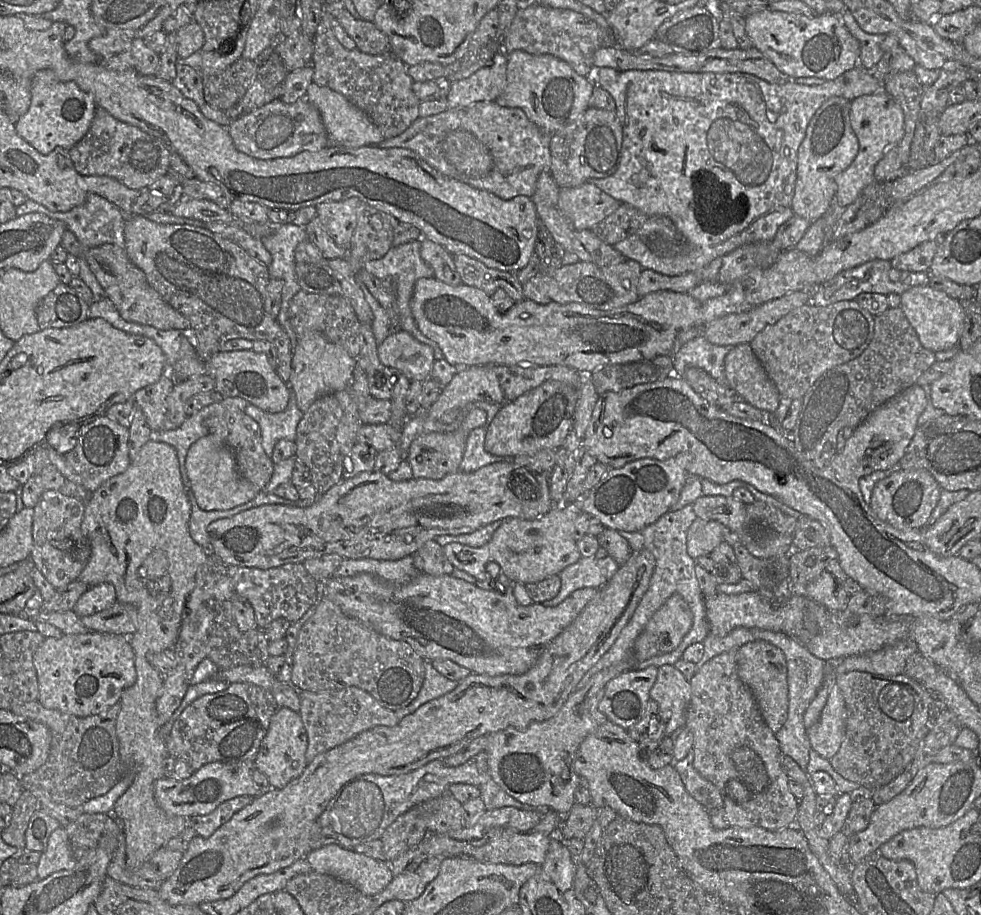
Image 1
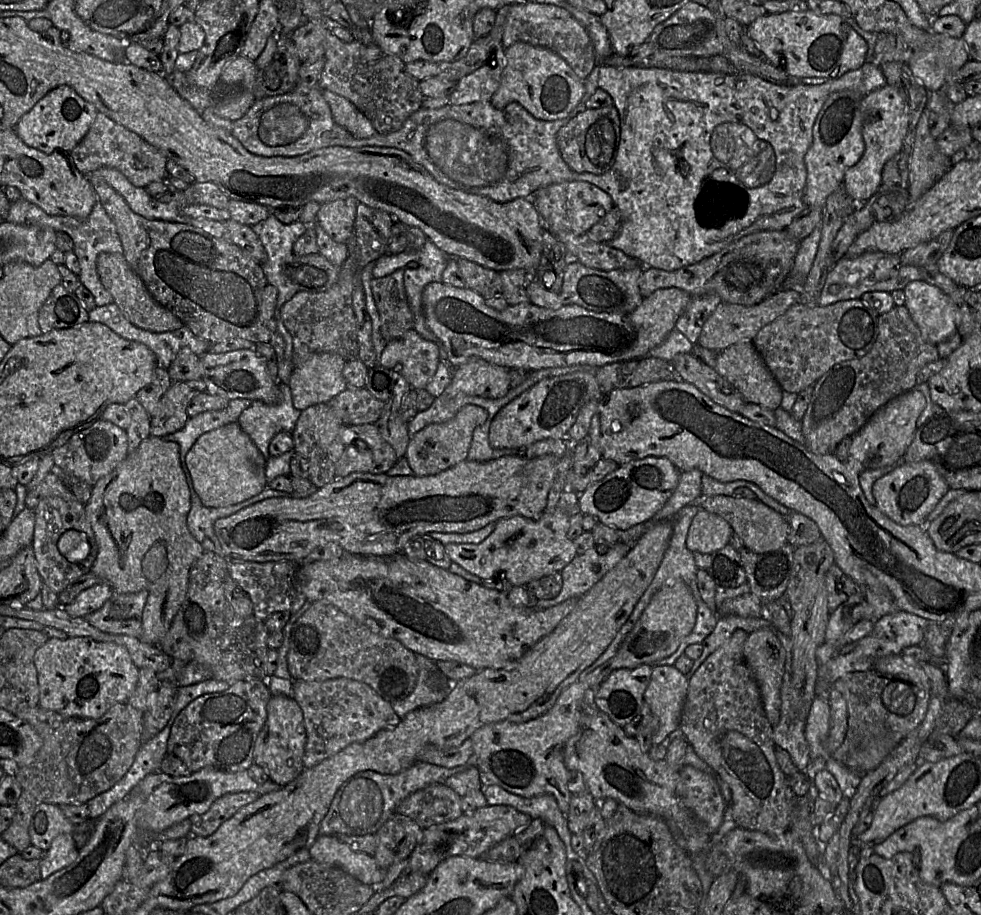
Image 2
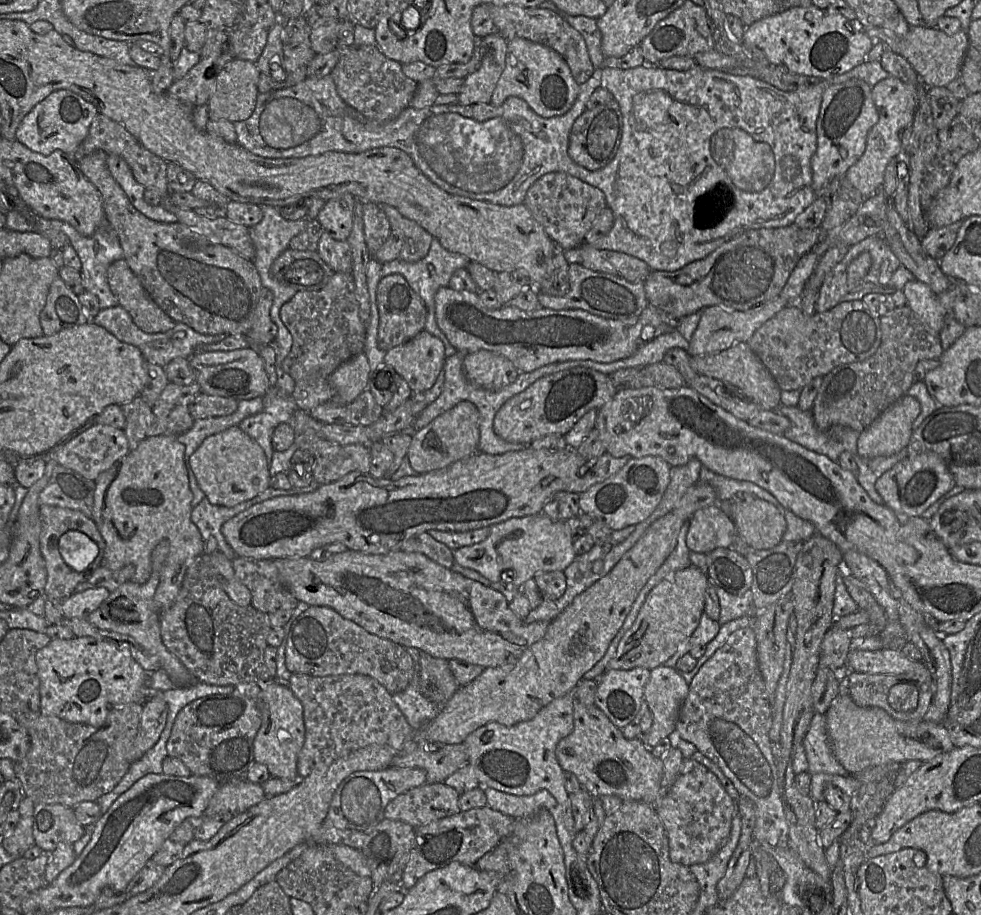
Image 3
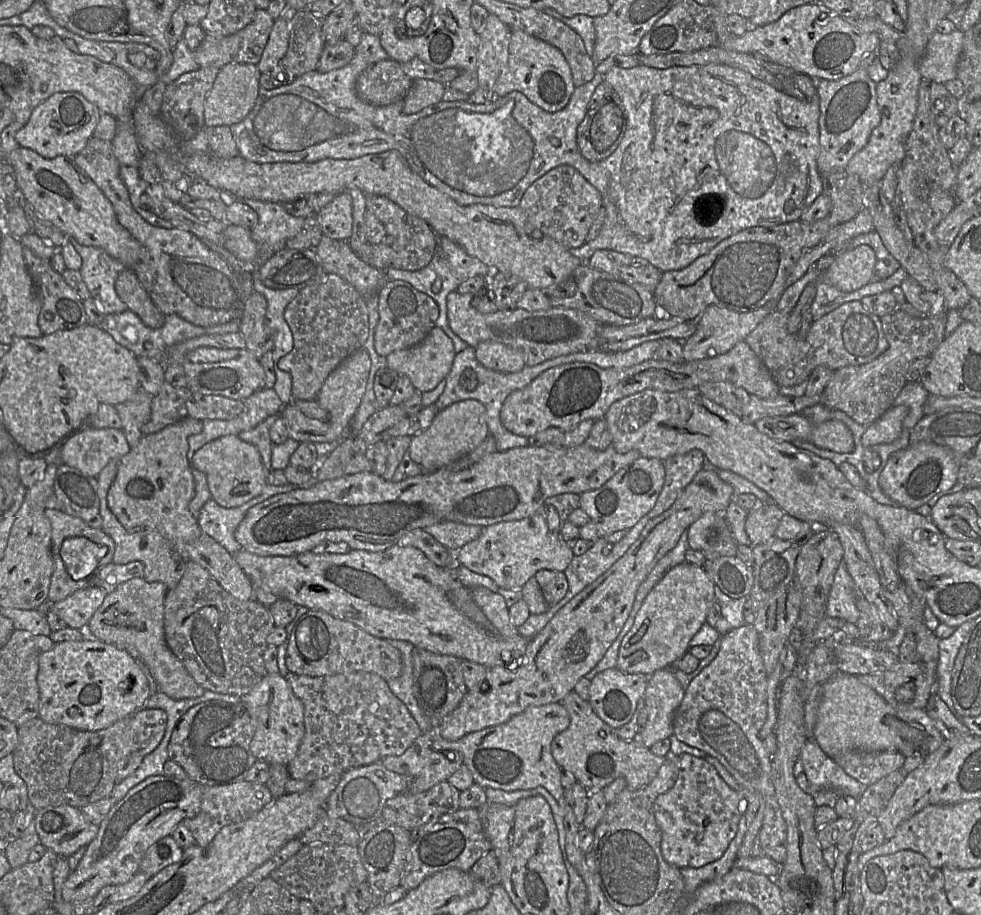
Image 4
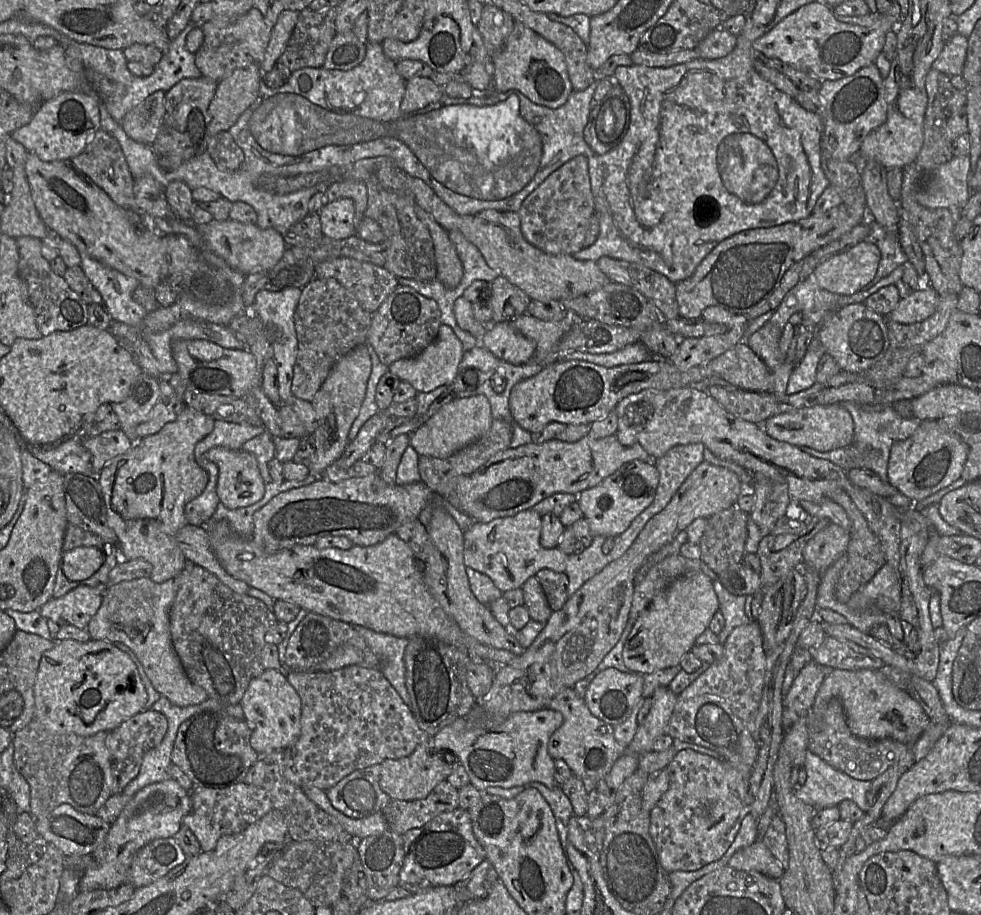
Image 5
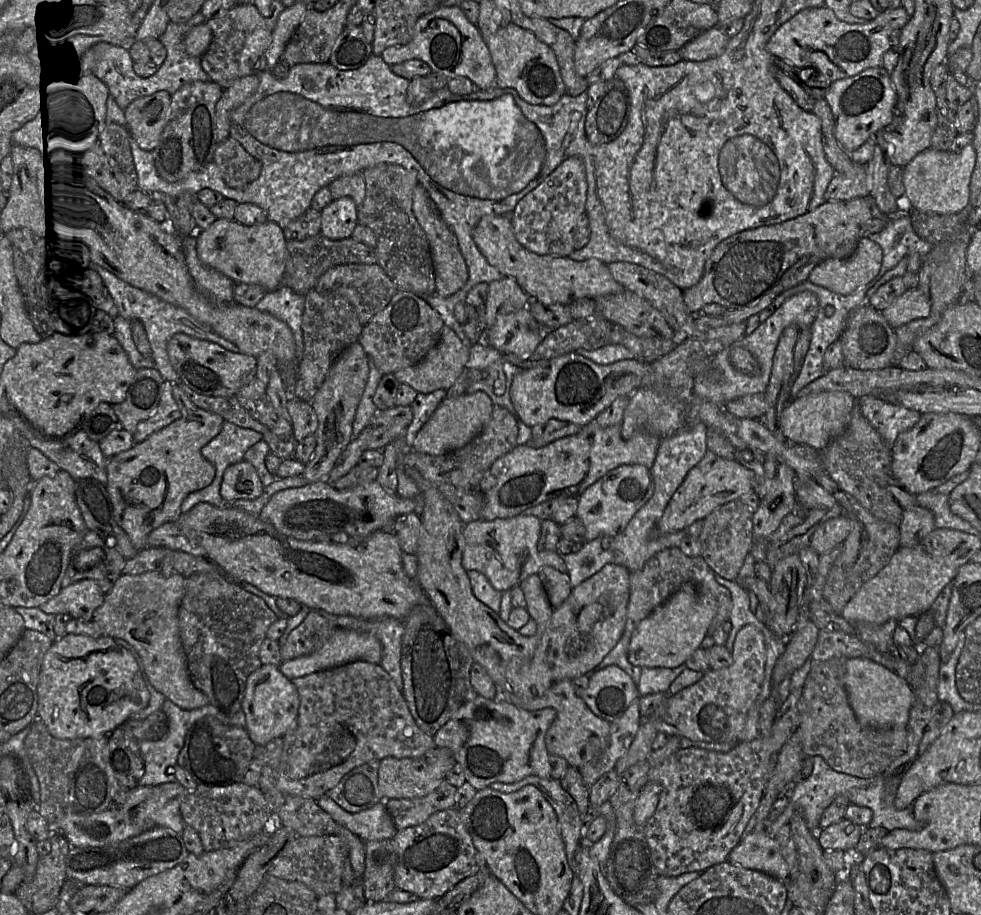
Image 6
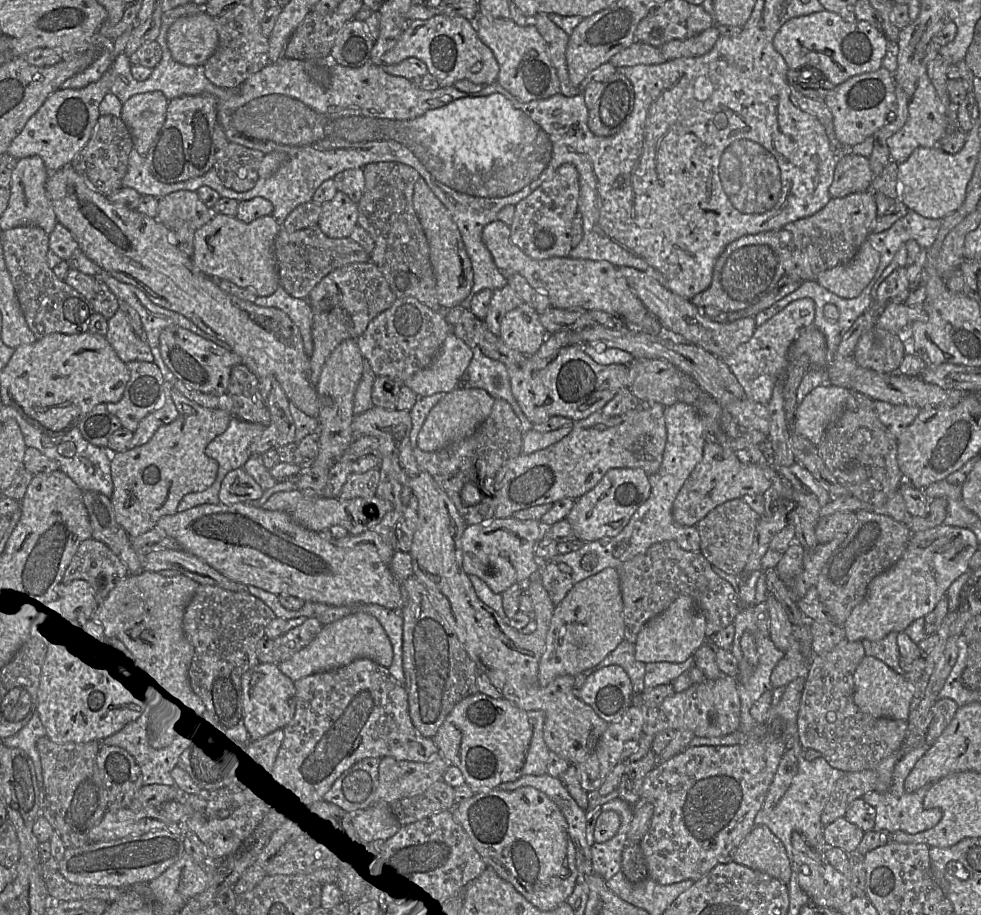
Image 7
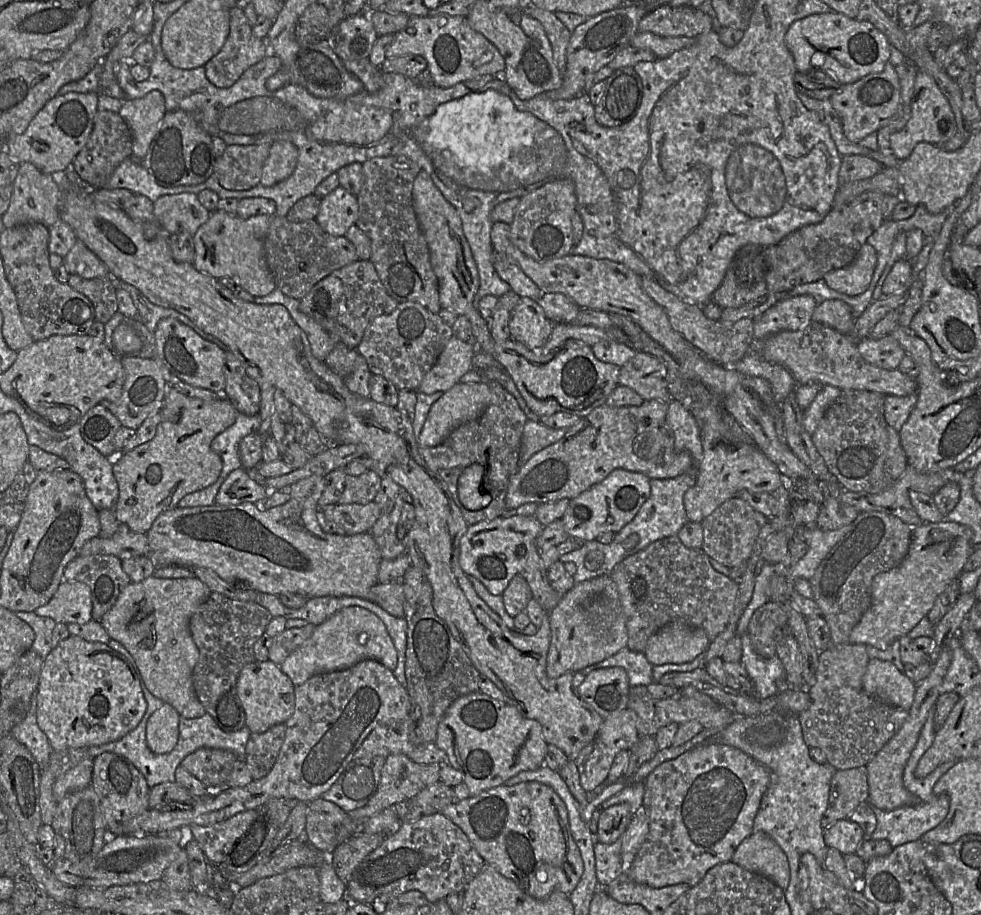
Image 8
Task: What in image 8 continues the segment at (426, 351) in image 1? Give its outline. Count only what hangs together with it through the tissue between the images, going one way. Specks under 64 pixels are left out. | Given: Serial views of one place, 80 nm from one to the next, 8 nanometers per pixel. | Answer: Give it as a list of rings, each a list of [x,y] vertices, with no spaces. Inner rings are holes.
[[[452,336],[434,366],[424,375],[417,392],[444,393],[460,383],[461,377],[473,369],[472,358],[476,350],[477,346]]]

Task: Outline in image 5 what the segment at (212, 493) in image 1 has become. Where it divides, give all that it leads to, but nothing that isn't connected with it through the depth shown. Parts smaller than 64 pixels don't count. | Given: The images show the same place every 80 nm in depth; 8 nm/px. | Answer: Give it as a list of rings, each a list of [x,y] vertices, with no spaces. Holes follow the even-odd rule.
[[[214,447],[205,453],[206,459],[218,467],[216,492],[220,502],[229,509],[252,505],[259,501],[265,493],[265,482],[260,474],[257,460],[251,453]]]

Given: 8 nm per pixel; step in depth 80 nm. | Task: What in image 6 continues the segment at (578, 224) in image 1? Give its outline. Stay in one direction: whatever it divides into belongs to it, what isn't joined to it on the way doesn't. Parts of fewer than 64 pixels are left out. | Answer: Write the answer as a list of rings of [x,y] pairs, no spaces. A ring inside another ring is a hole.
[[[570,157],[515,206],[512,226],[516,240],[538,255],[568,257],[575,250],[574,233],[578,218],[585,214],[586,194],[584,162],[580,157]]]

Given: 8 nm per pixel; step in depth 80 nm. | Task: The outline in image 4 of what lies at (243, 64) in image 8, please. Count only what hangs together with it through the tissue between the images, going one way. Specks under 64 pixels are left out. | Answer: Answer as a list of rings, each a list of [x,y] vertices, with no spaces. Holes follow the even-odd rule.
[[[257,8],[252,21],[238,32],[221,38],[205,35],[195,50],[195,59],[200,67],[222,68],[233,62],[257,65],[274,23],[267,10]]]

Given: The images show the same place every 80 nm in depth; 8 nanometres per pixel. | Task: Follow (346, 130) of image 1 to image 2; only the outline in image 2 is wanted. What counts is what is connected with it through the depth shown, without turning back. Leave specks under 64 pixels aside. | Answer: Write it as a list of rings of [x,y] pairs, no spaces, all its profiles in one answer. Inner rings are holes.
[[[323,90],[323,97],[330,106],[334,121],[354,137],[368,138],[377,133],[371,121],[349,100],[329,90]]]

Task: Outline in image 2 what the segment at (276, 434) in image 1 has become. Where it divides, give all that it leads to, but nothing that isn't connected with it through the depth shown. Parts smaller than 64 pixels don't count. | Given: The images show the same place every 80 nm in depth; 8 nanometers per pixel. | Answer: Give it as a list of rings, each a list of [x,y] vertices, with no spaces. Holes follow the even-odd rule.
[[[278,383],[280,402],[276,405],[267,405],[262,401],[252,401],[239,416],[238,424],[249,435],[266,462],[271,457],[269,444],[279,432],[289,432],[295,428],[301,414],[292,401],[290,388],[287,384]]]

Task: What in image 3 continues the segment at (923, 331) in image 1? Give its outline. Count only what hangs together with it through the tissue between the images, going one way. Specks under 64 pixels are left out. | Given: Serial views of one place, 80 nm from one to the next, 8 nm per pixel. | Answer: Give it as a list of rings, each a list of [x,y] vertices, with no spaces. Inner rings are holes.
[[[913,279],[904,285],[903,292],[907,305],[917,317],[931,329],[940,333],[948,313],[942,308],[937,295],[931,288],[924,282]]]

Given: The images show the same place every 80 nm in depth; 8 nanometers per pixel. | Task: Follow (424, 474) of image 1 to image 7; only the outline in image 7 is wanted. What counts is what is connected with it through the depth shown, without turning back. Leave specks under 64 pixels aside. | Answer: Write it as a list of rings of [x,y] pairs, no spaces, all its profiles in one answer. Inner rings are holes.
[[[462,385],[446,393],[426,417],[418,434],[417,448],[433,452],[470,437],[490,415],[494,400],[483,389]]]

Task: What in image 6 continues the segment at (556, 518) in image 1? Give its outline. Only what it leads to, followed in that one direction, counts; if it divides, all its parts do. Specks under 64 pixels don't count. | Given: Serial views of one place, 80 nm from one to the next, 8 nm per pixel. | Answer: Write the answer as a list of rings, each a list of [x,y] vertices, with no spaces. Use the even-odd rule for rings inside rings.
[[[518,515],[493,521],[477,520],[464,525],[465,546],[462,566],[466,571],[482,573],[494,589],[505,592],[520,584],[529,576],[538,574],[545,566],[561,573],[567,573],[567,567],[558,551],[541,552],[537,549],[541,534],[541,520],[535,516]]]

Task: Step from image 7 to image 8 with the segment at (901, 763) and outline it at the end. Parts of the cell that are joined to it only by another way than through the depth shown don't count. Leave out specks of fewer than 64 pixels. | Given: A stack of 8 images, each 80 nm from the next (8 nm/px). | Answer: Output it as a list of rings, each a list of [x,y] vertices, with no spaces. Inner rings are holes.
[[[934,708],[929,711],[927,720],[921,729],[918,741],[911,752],[911,755],[905,765],[903,772],[903,782],[907,790],[917,795],[921,799],[921,803],[917,806],[903,806],[895,810],[885,811],[873,806],[873,811],[877,818],[877,827],[871,838],[874,840],[887,840],[892,848],[912,841],[921,840],[922,836],[937,827],[947,816],[950,807],[950,798],[946,794],[935,795],[933,786],[939,778],[946,773],[951,767],[957,764],[960,760],[951,760],[939,765],[933,772],[925,778],[917,778],[914,775],[915,768],[927,749],[932,745],[936,735],[934,724]]]

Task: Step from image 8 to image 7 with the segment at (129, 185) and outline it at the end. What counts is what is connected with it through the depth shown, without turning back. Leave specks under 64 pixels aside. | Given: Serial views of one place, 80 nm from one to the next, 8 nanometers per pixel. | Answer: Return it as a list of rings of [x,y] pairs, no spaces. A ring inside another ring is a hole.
[[[134,148],[129,154],[128,169],[122,180],[122,187],[133,188],[140,195],[150,195],[156,199],[189,189],[187,186],[180,186],[180,182],[165,184],[158,181],[147,166],[145,155],[139,154]]]

